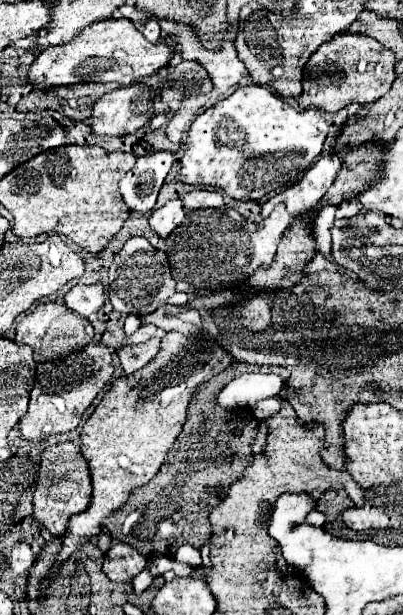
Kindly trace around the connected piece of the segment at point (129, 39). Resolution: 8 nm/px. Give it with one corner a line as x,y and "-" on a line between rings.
110,18
86,26
68,44
40,52
28,70
28,82
34,86
34,90
42,90
44,86
54,88
86,82
116,82
120,86
128,86
134,80
140,80
164,68
172,54
172,46
168,46
166,42
148,42
130,20

